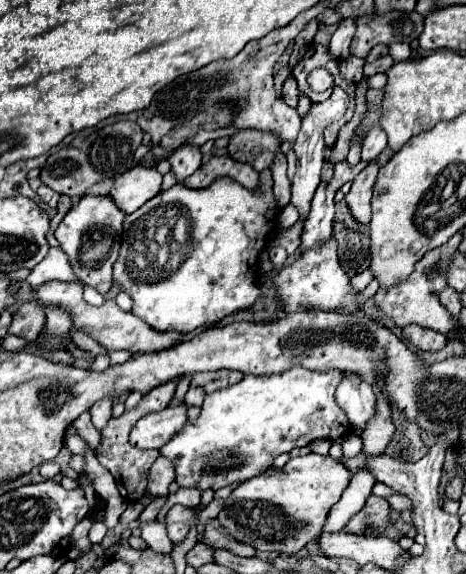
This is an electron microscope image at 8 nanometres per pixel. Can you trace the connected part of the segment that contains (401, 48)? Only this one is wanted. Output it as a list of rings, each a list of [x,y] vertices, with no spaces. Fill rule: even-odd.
[[[391,43],[389,45],[389,55],[395,59],[395,61],[403,61],[403,59],[409,59],[409,43]]]

